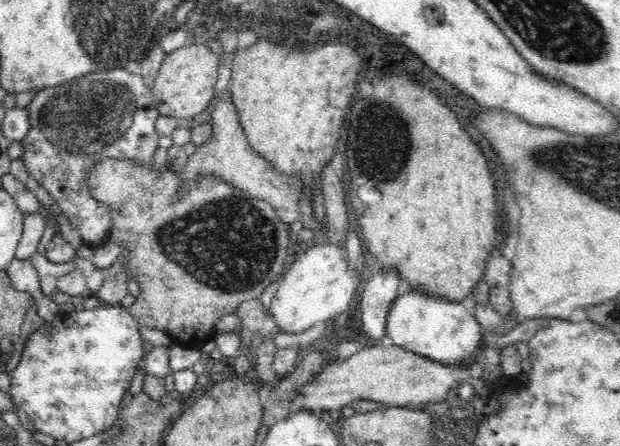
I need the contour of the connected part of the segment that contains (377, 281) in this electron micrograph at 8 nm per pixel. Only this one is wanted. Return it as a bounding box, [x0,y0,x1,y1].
[358,269,401,343]

